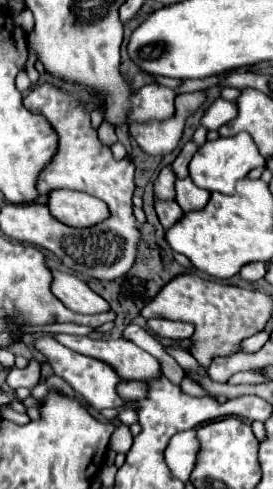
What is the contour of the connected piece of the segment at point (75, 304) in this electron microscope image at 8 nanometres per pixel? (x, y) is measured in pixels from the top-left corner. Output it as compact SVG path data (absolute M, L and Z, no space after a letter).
M53 270L53 282L51 282L51 292L55 298L59 298L69 310L77 314L97 314L105 312L109 304L99 298L83 280L79 280L73 274L57 272Z

